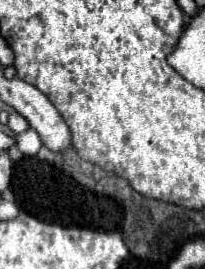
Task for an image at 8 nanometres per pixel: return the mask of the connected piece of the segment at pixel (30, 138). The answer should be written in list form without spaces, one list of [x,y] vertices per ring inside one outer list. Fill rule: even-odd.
[[[27,129],[25,133],[21,133],[21,135],[17,137],[17,145],[19,145],[19,149],[21,149],[23,155],[33,157],[33,155],[37,155],[37,151],[41,149],[43,143],[41,143],[39,135],[37,135],[33,129]]]

